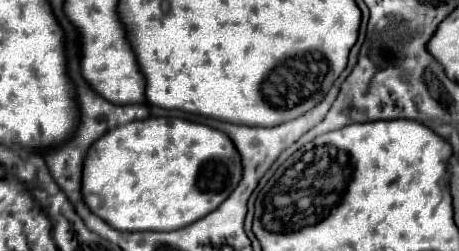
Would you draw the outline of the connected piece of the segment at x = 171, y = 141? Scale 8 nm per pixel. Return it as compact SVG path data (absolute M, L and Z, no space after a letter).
M146 118L116 126L92 144L84 160L82 194L88 208L120 232L180 230L216 210L240 184L242 168L234 168L240 154L228 134L182 118Z

